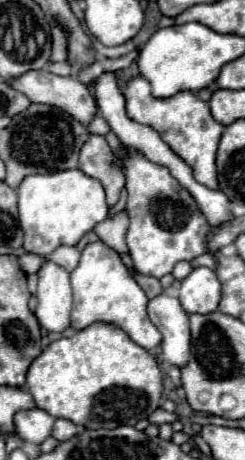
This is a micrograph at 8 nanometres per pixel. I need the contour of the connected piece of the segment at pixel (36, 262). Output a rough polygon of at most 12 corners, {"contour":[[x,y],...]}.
{"contour":[[20,254],[18,262],[26,274],[34,274],[44,262],[36,254]]}

